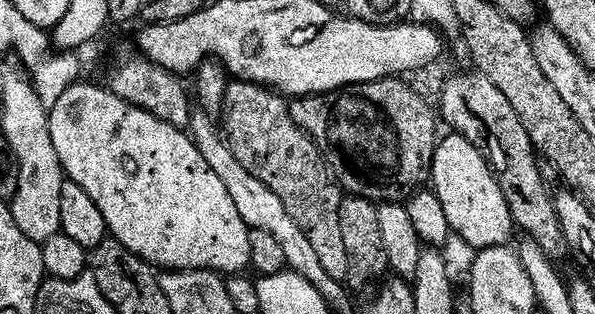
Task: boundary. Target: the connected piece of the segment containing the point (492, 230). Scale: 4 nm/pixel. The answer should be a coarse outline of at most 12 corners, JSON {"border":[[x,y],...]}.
{"border":[[446,133],[431,189],[474,251],[510,245],[515,223],[489,161]]}

